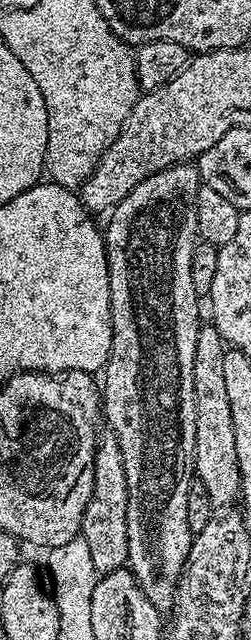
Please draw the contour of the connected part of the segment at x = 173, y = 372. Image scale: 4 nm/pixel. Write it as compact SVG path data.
M192 162L171 165L147 177L147 181L139 181L139 185L112 208L109 224L103 227L109 262L109 308L113 318L111 353L103 368L103 419L119 441L123 469L127 473L127 567L147 601L162 613L173 610L177 586L195 534L191 525L187 525L187 489L195 478L193 358L197 334L203 326L203 307L197 304L199 297L191 281L191 253L199 242L195 201L202 186L201 175Z

